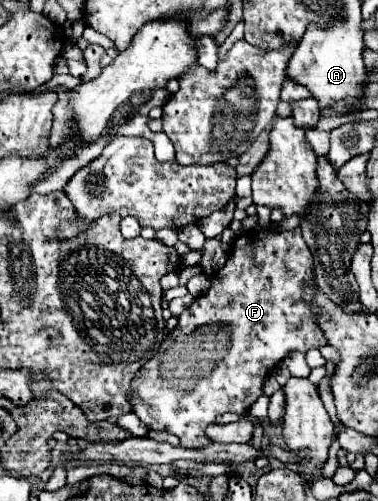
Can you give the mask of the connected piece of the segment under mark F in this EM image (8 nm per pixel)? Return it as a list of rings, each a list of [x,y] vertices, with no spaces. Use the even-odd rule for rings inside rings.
[[[293,229],[293,231],[255,231],[253,235],[239,235],[233,243],[233,253],[231,257],[227,259],[225,267],[219,269],[217,273],[225,273],[225,275],[215,275],[217,279],[211,281],[211,287],[207,289],[205,295],[197,297],[181,315],[179,315],[179,323],[177,327],[167,335],[167,339],[161,343],[161,349],[159,353],[145,363],[145,367],[141,367],[141,373],[133,379],[133,385],[131,385],[131,411],[151,429],[151,431],[169,431],[173,435],[179,437],[181,441],[181,447],[185,449],[201,449],[205,445],[209,445],[209,437],[205,437],[205,429],[209,427],[209,423],[215,423],[215,417],[217,415],[223,415],[227,411],[233,411],[233,413],[247,413],[247,407],[251,407],[257,397],[263,393],[263,381],[265,381],[265,375],[269,375],[291,351],[301,351],[305,353],[307,349],[311,347],[323,347],[325,345],[325,337],[319,329],[319,325],[315,323],[315,317],[313,317],[313,309],[309,309],[307,303],[303,303],[303,283],[307,281],[313,281],[313,257],[311,257],[311,251],[301,235],[301,229]]]

